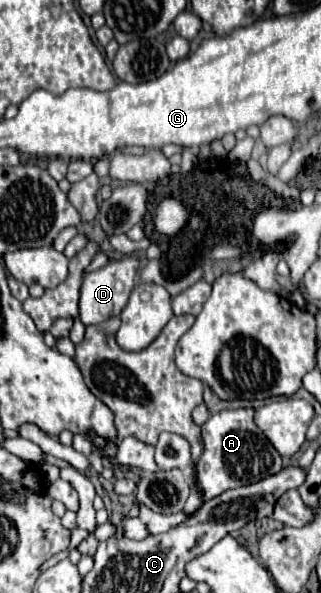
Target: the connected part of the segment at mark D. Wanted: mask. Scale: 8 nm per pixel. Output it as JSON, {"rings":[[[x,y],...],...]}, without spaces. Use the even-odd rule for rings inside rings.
{"rings":[[[123,257],[121,261],[111,261],[105,267],[85,273],[83,285],[81,285],[81,297],[79,297],[79,317],[83,325],[99,325],[107,321],[109,317],[119,317],[123,307],[127,305],[129,293],[135,287],[139,261],[135,257]]]}

